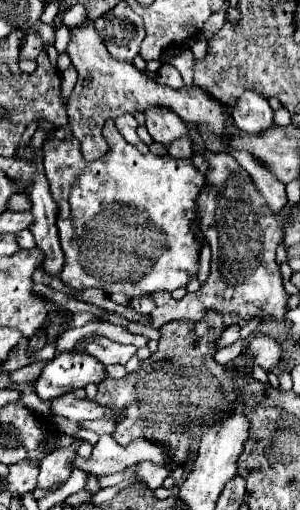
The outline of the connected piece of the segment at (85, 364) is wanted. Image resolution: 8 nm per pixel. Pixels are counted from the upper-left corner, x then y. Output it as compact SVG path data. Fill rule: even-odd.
M61 353L47 363L41 377L35 383L35 393L51 401L75 389L83 389L89 383L99 385L105 379L105 365L87 353Z

